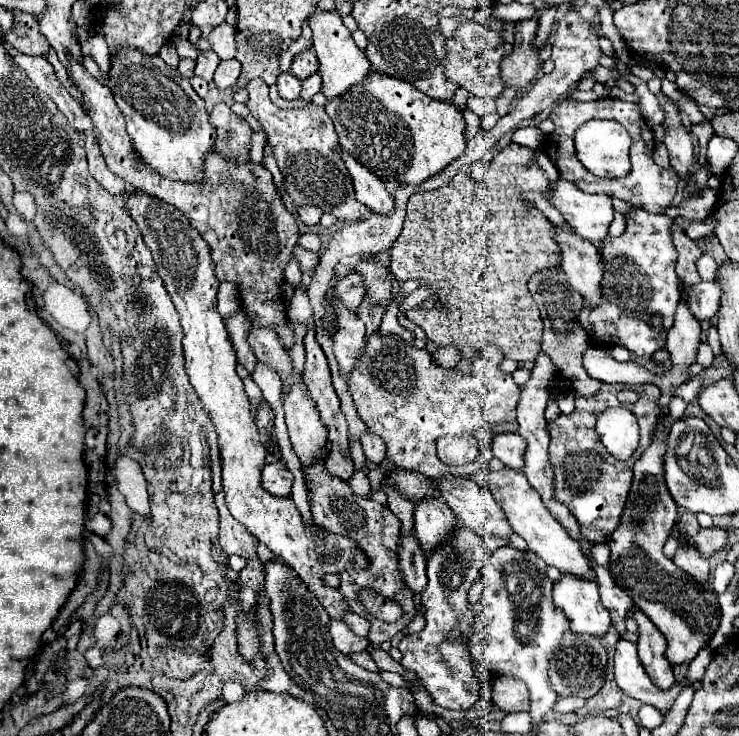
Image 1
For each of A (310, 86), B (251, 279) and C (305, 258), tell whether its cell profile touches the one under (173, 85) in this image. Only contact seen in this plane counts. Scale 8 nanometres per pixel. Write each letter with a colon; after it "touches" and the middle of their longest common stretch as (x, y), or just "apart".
A: apart
B: touches (139, 152)
C: apart

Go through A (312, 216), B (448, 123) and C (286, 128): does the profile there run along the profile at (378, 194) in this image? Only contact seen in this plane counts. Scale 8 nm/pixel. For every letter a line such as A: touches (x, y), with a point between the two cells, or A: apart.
A: apart
B: touches (362, 165)
C: touches (352, 182)

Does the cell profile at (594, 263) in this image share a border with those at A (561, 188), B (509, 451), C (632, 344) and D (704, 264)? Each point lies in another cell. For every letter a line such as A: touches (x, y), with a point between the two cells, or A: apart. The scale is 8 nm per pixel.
A: touches (585, 238)
B: apart
C: touches (601, 283)
D: apart

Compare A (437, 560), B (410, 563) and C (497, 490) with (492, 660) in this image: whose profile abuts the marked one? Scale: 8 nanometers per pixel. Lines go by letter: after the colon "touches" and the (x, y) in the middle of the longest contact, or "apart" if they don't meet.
A: touches (471, 633)
B: apart
C: touches (539, 556)

